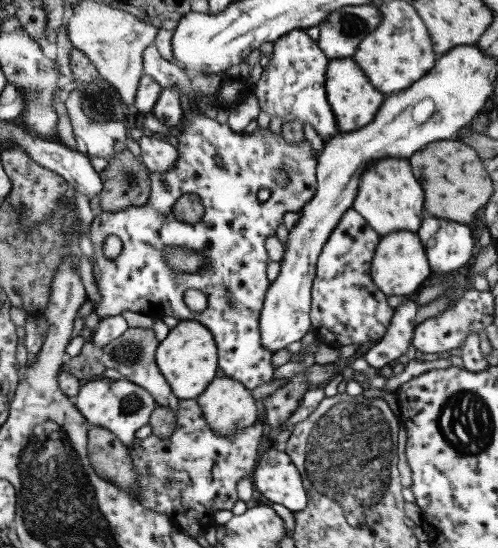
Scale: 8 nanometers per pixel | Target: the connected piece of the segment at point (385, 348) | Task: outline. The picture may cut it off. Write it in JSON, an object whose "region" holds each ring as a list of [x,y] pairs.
{"region":[[[408,297],[393,309],[384,335],[362,356],[370,367],[379,370],[388,362],[403,360],[404,353],[411,344],[415,310],[415,303],[409,301]]]}

